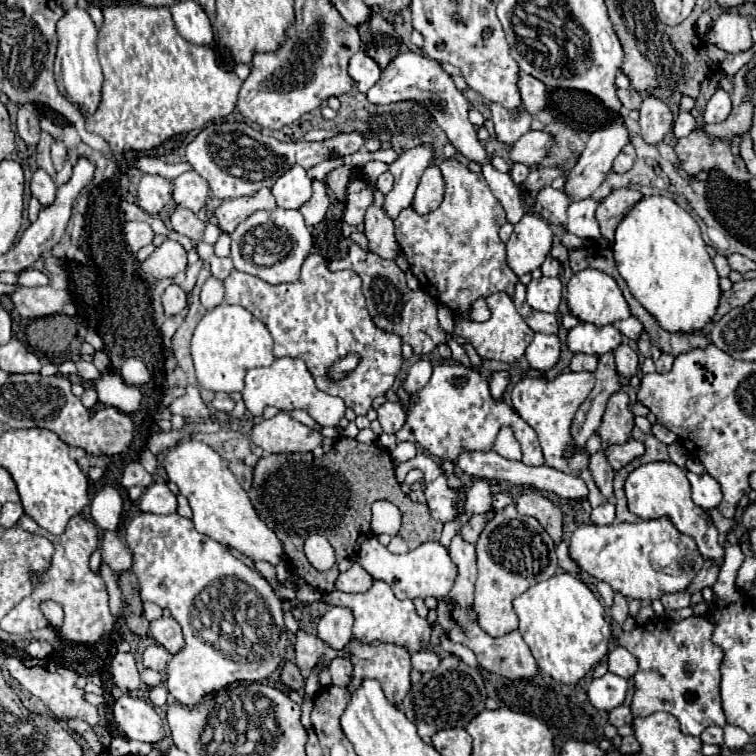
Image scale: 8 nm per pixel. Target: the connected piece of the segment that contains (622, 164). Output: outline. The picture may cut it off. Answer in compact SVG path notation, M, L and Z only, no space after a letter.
M627 144L627 146L619 152L619 156L615 158L615 162L613 162L613 170L619 172L619 174L625 174L627 170L631 170L633 162L635 162L635 148L633 148L631 144Z

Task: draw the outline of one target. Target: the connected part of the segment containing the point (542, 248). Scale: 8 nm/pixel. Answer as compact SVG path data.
M527 212L517 224L507 242L507 262L517 276L529 274L543 264L553 244L549 224Z

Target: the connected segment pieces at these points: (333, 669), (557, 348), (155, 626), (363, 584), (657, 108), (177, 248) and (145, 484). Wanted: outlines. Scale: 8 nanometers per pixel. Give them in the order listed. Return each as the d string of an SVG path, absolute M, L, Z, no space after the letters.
M335 658L329 664L329 672L331 672L335 686L345 686L345 682L349 682L349 678L351 678L351 670L353 670L353 666L347 658Z
M537 332L533 342L527 346L525 358L531 368L547 372L549 368L553 368L557 364L559 354L561 354L561 340L557 338L557 334Z
M163 616L159 620L153 620L151 622L151 636L161 646L165 646L171 654L177 654L185 646L185 640L183 640L183 634L181 634L181 626L171 616Z
M353 564L347 572L341 572L335 580L335 588L341 592L365 592L369 590L373 578L369 572L363 570L363 566Z
M645 96L643 104L639 108L639 134L641 138L655 146L663 140L663 136L671 130L673 126L673 114L667 108L667 104L663 104L661 100L657 100L655 96Z
M165 240L155 252L141 262L145 278L175 278L187 268L187 252L179 242Z
M131 462L127 464L127 468L123 470L123 480L121 484L125 488L131 488L131 486L139 486L139 488L149 488L153 484L153 476L139 464L139 462Z

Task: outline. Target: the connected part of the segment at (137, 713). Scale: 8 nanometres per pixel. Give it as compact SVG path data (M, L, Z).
M121 696L113 704L113 716L129 740L159 744L167 736L161 716L145 700Z

